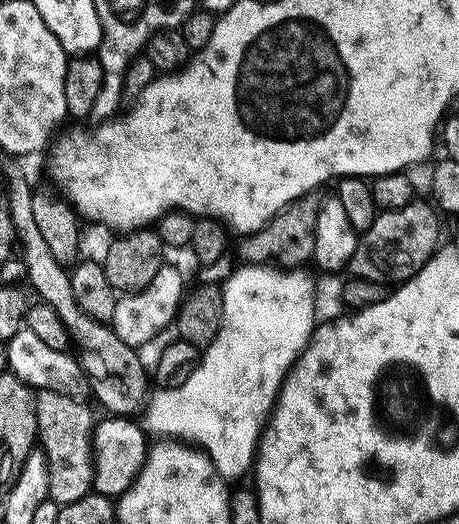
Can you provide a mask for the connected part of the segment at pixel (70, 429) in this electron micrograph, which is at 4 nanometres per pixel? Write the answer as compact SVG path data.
M40 391L35 394L36 431L38 445L48 461L48 495L57 505L69 505L93 492L92 487L92 431L94 416L83 405L83 400L67 397L65 393Z

